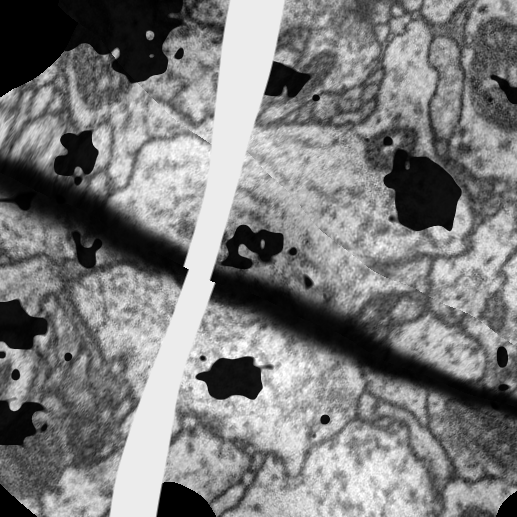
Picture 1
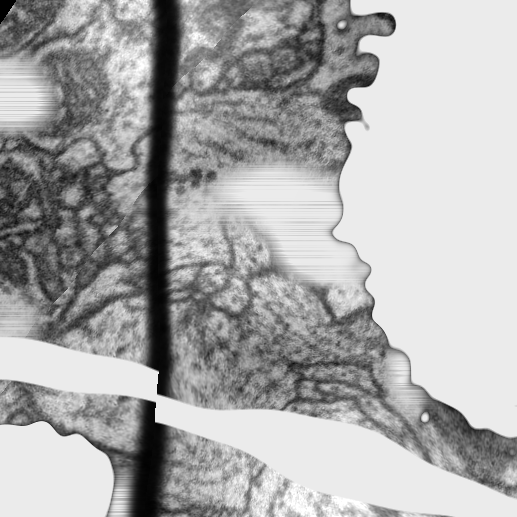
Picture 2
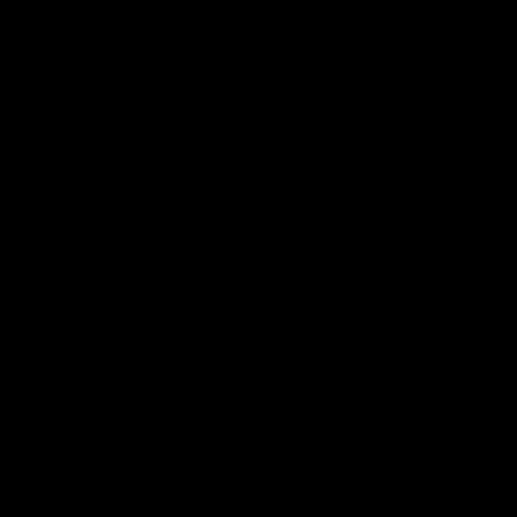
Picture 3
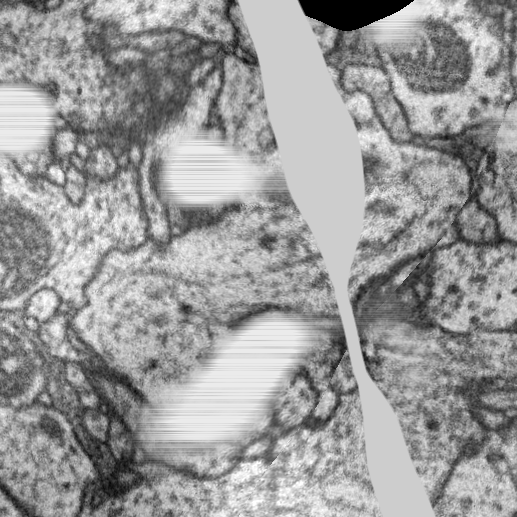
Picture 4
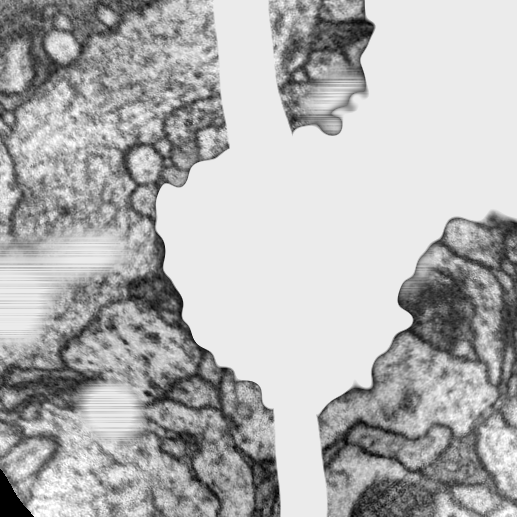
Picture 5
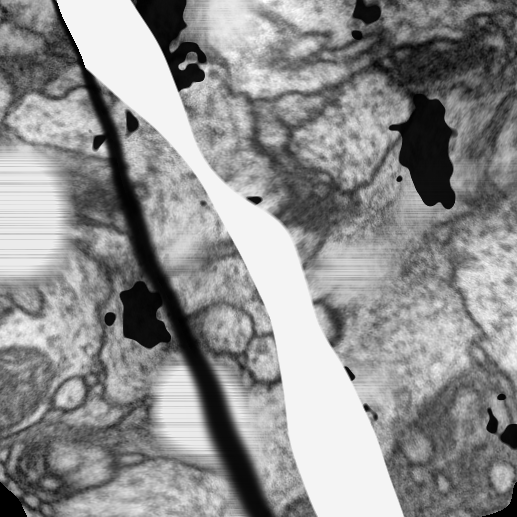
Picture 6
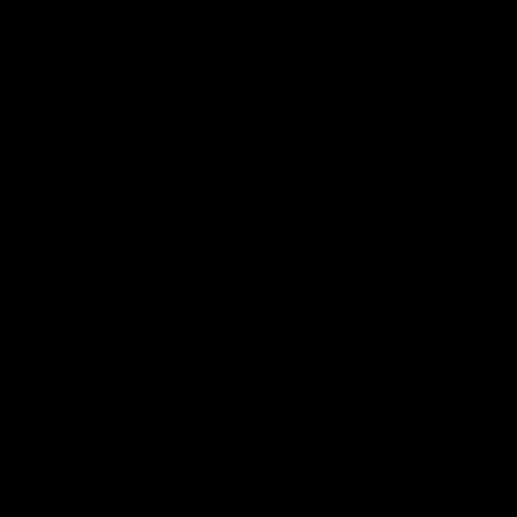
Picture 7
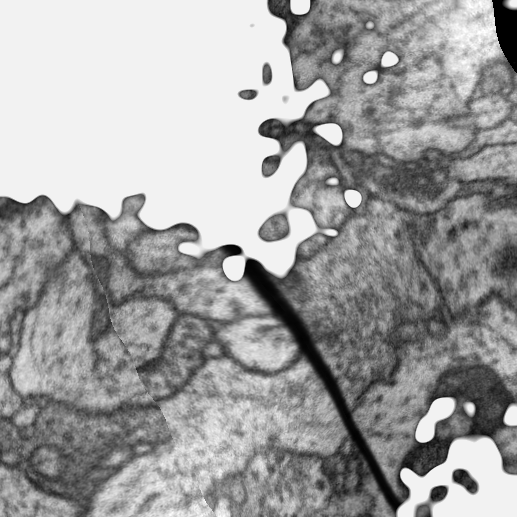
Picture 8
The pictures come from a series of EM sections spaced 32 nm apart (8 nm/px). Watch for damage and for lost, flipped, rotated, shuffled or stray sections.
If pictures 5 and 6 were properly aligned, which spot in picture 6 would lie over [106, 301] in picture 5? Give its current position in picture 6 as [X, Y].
[367, 187]

